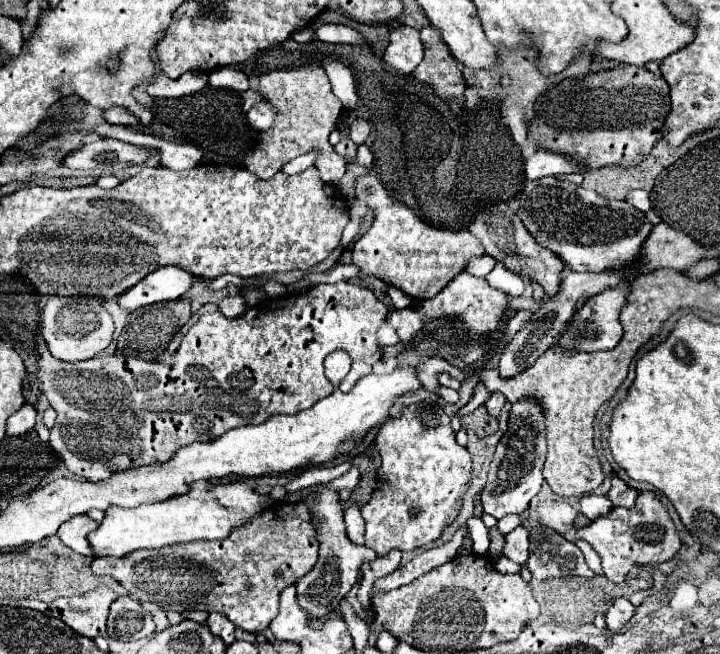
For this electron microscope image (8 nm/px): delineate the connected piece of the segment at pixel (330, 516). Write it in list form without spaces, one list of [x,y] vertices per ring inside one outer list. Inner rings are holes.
[[[323,488],[319,494],[309,494],[303,498],[311,506],[311,518],[315,526],[319,526],[319,562],[313,566],[311,572],[307,572],[303,578],[297,580],[297,602],[299,608],[307,612],[309,618],[325,618],[329,612],[339,608],[339,602],[345,598],[345,594],[355,586],[359,570],[363,564],[375,560],[375,552],[367,546],[355,546],[347,534],[345,534],[345,522],[343,522],[343,510],[333,510],[333,490]]]

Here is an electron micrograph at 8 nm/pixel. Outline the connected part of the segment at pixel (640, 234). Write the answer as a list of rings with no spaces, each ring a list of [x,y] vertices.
[[[553,176],[527,182],[517,198],[517,206],[517,216],[521,218],[527,232],[537,240],[537,244],[553,252],[563,264],[567,264],[575,272],[603,272],[633,266],[637,262],[643,240],[651,232],[651,224],[643,220],[643,212],[635,210],[631,204],[609,200],[593,190],[585,190],[583,186]]]

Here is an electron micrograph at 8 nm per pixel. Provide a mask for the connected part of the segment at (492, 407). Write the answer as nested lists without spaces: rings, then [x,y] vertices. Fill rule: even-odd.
[[[495,392],[495,394],[491,394],[491,396],[489,396],[489,400],[487,400],[485,408],[487,408],[487,412],[489,412],[493,418],[499,418],[503,404],[505,404],[505,398],[503,398],[503,394]]]

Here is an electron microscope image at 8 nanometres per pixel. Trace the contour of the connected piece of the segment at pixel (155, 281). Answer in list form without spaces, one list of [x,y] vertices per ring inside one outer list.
[[[165,266],[155,270],[155,274],[143,278],[143,282],[139,282],[139,286],[133,286],[133,290],[129,290],[127,294],[121,294],[117,302],[121,308],[137,310],[155,302],[177,300],[193,286],[193,280],[195,278],[183,268]]]

